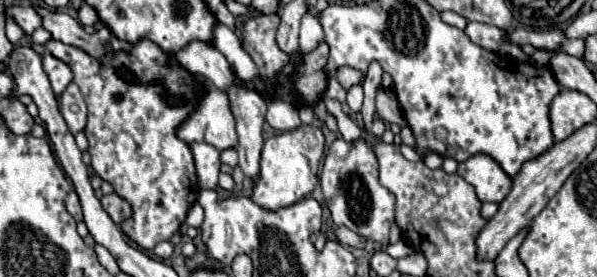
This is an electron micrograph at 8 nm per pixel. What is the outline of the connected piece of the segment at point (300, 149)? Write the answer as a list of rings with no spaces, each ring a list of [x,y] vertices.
[[[301,125],[295,131],[287,131],[267,139],[261,151],[261,173],[259,183],[253,187],[253,201],[263,209],[277,211],[309,197],[309,193],[317,185],[317,169],[323,153],[325,137],[321,129],[311,125]]]

